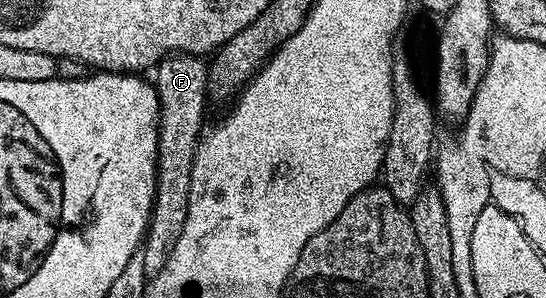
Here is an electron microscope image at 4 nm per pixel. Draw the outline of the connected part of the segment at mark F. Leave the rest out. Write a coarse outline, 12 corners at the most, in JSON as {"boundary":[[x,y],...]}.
{"boundary":[[166,56],[156,194],[140,254],[165,268],[186,222],[210,88],[201,57]]}

